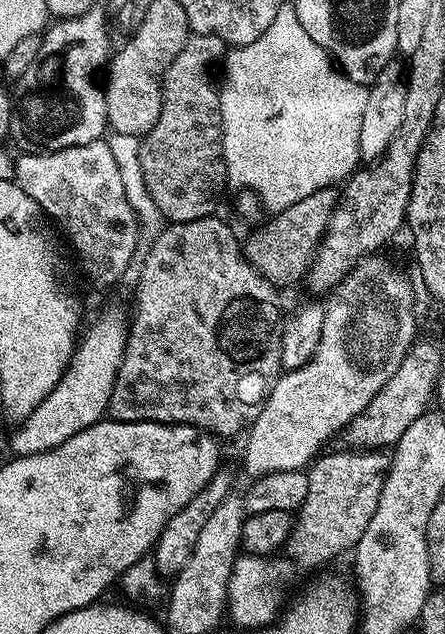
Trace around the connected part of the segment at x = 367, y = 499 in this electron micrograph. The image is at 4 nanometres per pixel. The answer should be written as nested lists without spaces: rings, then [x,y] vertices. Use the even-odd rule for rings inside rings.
[[[353,447],[348,451],[350,453],[322,452],[308,466],[307,499],[303,499],[301,508],[296,510],[293,530],[289,532],[283,550],[284,556],[289,556],[295,564],[302,565],[305,569],[313,569],[347,549],[356,550],[363,531],[367,531],[367,523],[371,523],[371,515],[375,515],[375,507],[379,507],[379,495],[383,495],[383,483],[389,473],[390,454],[377,447],[371,449]]]

